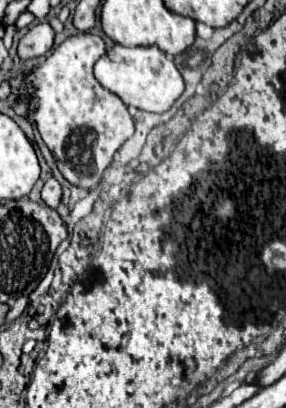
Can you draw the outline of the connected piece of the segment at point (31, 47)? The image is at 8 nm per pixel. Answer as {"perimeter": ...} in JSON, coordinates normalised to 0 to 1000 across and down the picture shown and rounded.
{"perimeter":[[[143,51],[129,61],[115,61],[66,100],[66,140],[73,145],[115,145],[115,140],[143,140],[157,135],[178,115],[185,115],[185,96],[192,96],[192,76],[178,71],[178,61],[164,51]]]}

